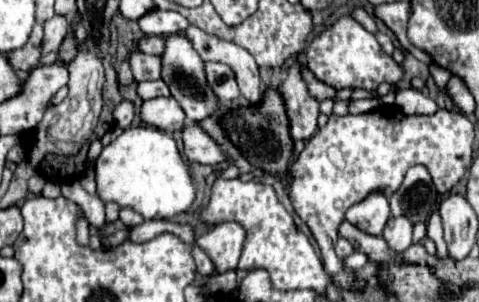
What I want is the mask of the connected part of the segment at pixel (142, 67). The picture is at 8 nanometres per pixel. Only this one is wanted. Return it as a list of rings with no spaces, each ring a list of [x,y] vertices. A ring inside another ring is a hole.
[[[136,50],[130,56],[130,68],[132,68],[136,82],[160,78],[160,58],[158,56],[148,56],[148,54],[142,54]]]

